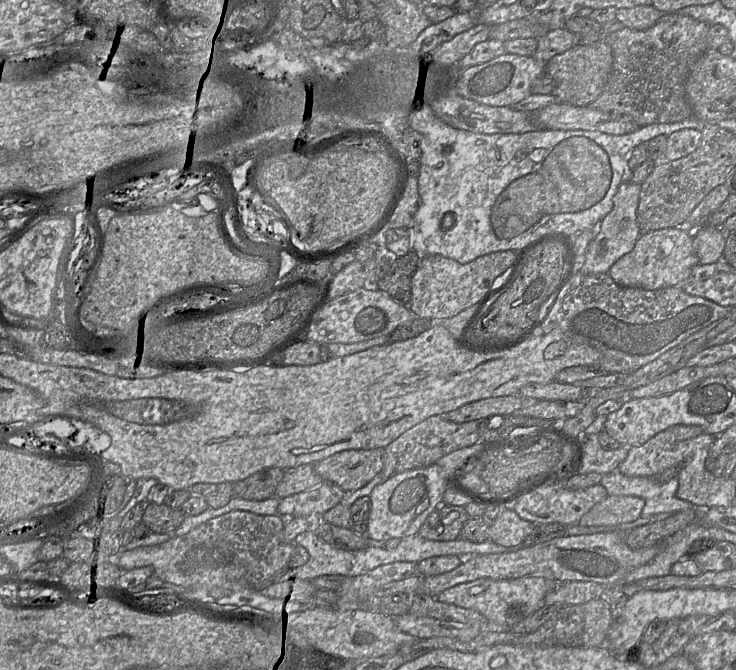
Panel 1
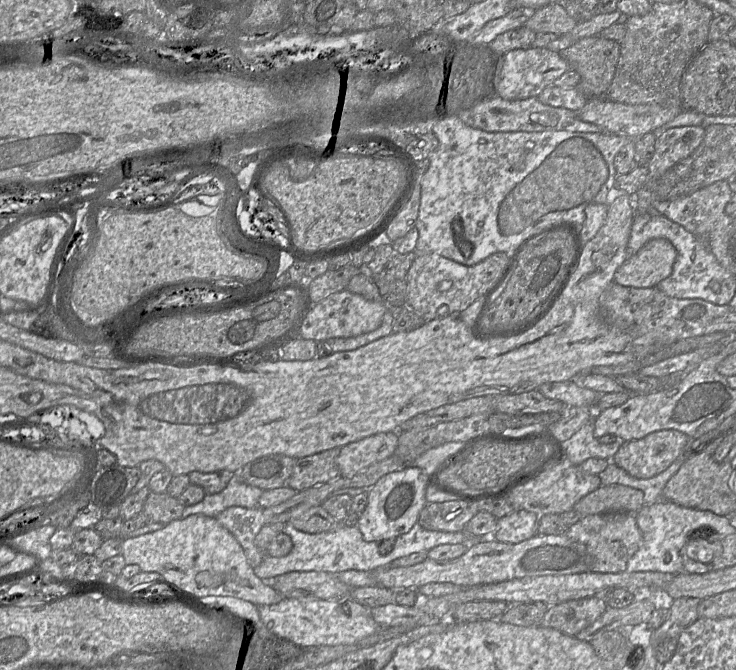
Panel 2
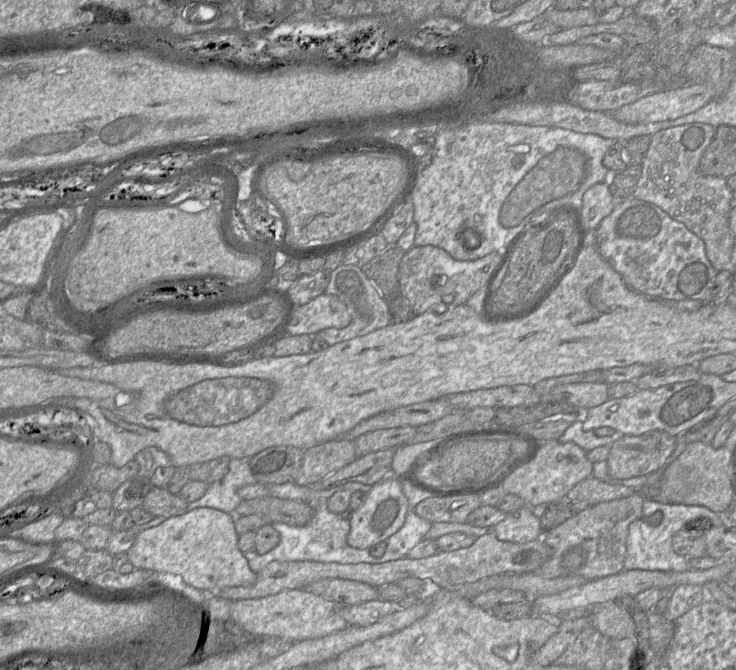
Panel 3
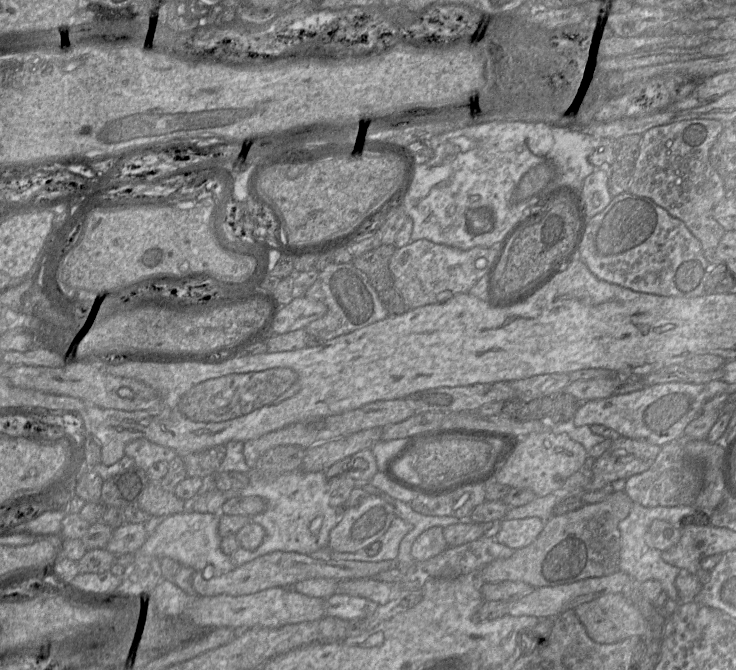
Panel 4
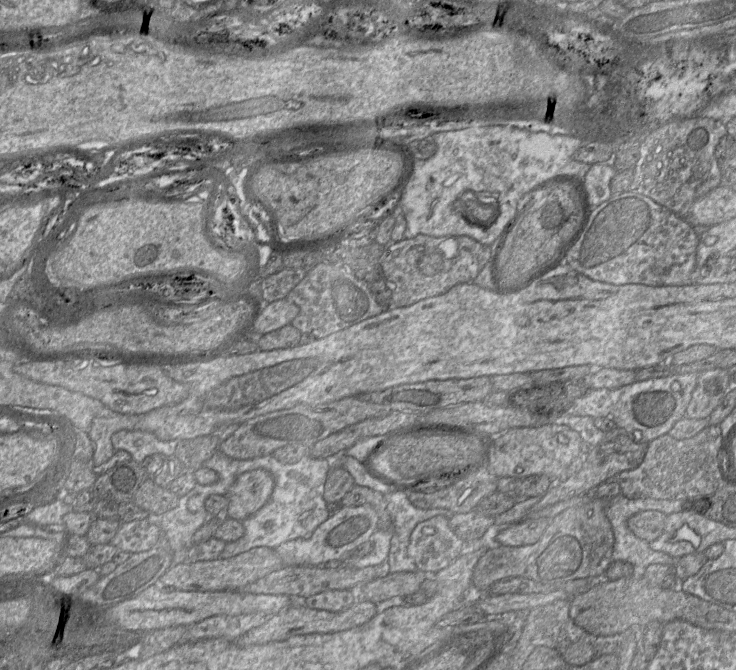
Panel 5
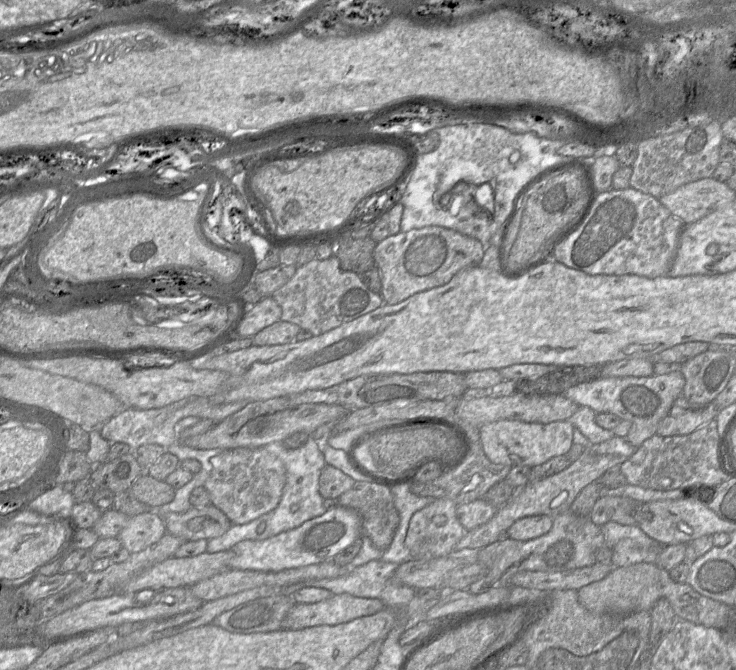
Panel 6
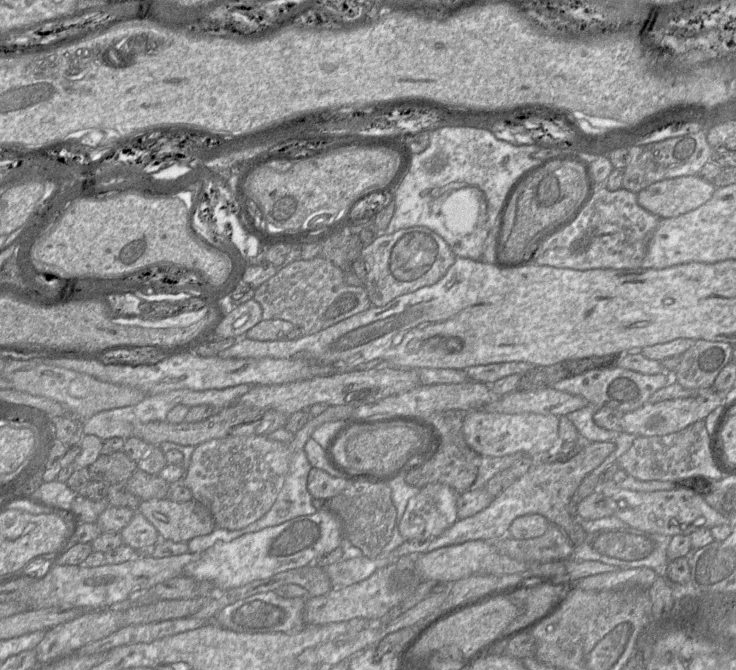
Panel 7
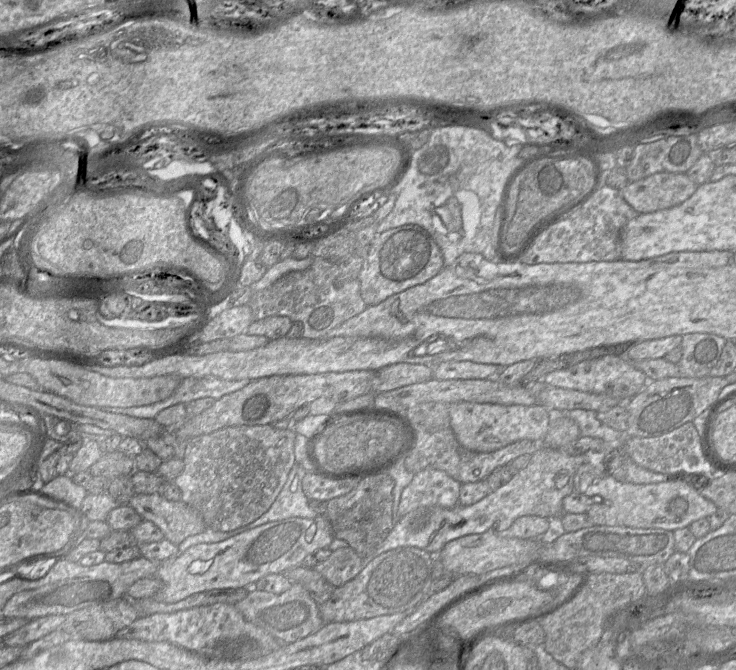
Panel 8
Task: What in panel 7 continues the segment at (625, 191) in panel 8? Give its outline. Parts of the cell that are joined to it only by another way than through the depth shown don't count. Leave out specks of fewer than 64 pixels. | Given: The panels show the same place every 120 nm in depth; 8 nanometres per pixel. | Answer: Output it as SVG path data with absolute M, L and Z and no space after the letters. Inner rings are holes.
M698 175L682 176L651 184L637 193L639 205L660 218L674 218L705 204L716 186Z

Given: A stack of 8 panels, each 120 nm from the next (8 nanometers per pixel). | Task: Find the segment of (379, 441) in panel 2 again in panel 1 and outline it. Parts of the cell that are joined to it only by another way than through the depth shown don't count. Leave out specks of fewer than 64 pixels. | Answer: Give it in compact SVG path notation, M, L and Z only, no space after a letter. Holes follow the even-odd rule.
M384 448L352 449L337 452L314 464L324 482L333 483L345 492L354 492L381 474Z

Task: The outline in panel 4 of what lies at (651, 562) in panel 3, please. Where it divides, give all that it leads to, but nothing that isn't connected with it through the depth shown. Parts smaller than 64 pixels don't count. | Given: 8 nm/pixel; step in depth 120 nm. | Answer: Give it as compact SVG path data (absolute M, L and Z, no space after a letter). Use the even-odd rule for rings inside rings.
M633 503L629 515L619 522L621 533L621 553L619 570L627 573L633 580L644 582L649 579L658 580L664 591L672 600L679 600L679 592L676 587L676 578L680 568L667 563L661 556L662 551L656 549L651 543L649 527L656 520L665 520L670 523L679 523L686 516L693 515L696 510L701 510L693 505L677 506L644 506Z

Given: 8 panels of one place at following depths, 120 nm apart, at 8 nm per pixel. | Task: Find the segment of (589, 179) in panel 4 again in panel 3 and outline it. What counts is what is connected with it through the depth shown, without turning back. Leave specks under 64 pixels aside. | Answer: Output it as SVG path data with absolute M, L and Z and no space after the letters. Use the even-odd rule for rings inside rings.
M605 182L591 186L582 199L581 224L587 233L593 233L600 222L609 215L616 205L616 199Z

